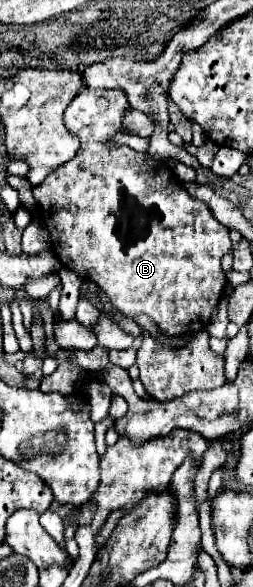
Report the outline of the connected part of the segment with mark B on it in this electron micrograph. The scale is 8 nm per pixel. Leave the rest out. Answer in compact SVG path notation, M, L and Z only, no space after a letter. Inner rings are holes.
M81 88L77 92L77 96L71 100L71 104L67 106L65 110L65 126L67 130L79 138L81 146L75 154L73 160L69 160L63 168L59 168L59 172L53 172L51 176L47 176L47 180L41 184L41 186L35 186L33 188L33 198L37 200L39 208L41 208L41 218L43 218L43 224L47 226L49 234L51 234L51 246L53 250L57 252L61 264L69 270L73 270L77 276L85 278L85 280L91 280L95 282L97 286L101 286L105 290L105 294L109 296L109 300L113 302L113 306L125 314L127 318L135 318L139 314L147 314L153 322L159 324L161 330L165 330L167 334L171 336L181 336L181 334L193 334L193 332L199 332L199 330L205 330L207 324L209 324L209 318L215 310L215 306L219 304L221 296L223 296L223 290L225 290L225 284L227 284L227 278L221 270L221 258L223 254L227 254L231 250L231 238L229 238L229 228L225 228L223 224L219 224L211 210L207 208L205 202L201 200L195 200L193 196L189 196L189 192L181 186L179 178L175 176L175 172L161 160L155 160L151 158L149 154L141 154L141 152L135 152L133 148L121 144L121 146L109 146L109 142L125 132L123 128L123 120L125 120L125 114L129 110L129 100L127 100L127 94L123 94L121 90L91 90L91 88Z

